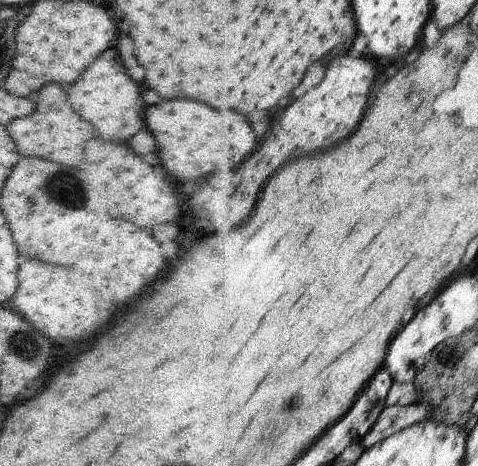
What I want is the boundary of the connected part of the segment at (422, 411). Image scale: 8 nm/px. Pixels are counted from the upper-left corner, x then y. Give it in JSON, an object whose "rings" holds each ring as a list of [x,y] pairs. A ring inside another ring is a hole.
{"rings":[[[400,403],[395,407],[386,408],[379,417],[377,425],[361,439],[361,442],[367,448],[376,446],[378,442],[383,442],[412,425],[431,420],[434,410],[436,408],[432,405],[419,403],[407,407]]]}

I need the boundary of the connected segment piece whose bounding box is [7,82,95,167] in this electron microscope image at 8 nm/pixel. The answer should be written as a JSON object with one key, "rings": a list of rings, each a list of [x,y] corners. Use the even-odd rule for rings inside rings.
{"rings":[[[48,83],[35,94],[33,101],[35,109],[30,116],[14,119],[7,124],[8,134],[21,156],[40,157],[73,167],[84,162],[85,146],[94,138],[95,128],[70,108],[65,87]]]}

